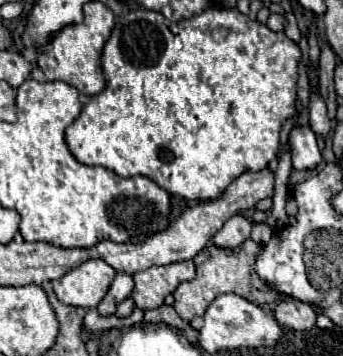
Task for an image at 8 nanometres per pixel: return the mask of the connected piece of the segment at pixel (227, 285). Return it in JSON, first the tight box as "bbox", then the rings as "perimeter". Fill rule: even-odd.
{"bbox":[173,239,277,321],"perimeter":[[[247,239],[245,243],[237,245],[237,249],[221,249],[217,245],[207,245],[201,253],[197,253],[195,261],[195,269],[197,269],[197,277],[193,281],[183,281],[173,297],[175,297],[175,311],[185,319],[191,321],[195,315],[203,315],[205,309],[209,307],[209,303],[225,293],[235,293],[255,305],[263,305],[263,303],[275,303],[277,299],[277,291],[269,289],[255,273],[253,263],[257,259],[257,255],[261,253],[261,245]]]}

